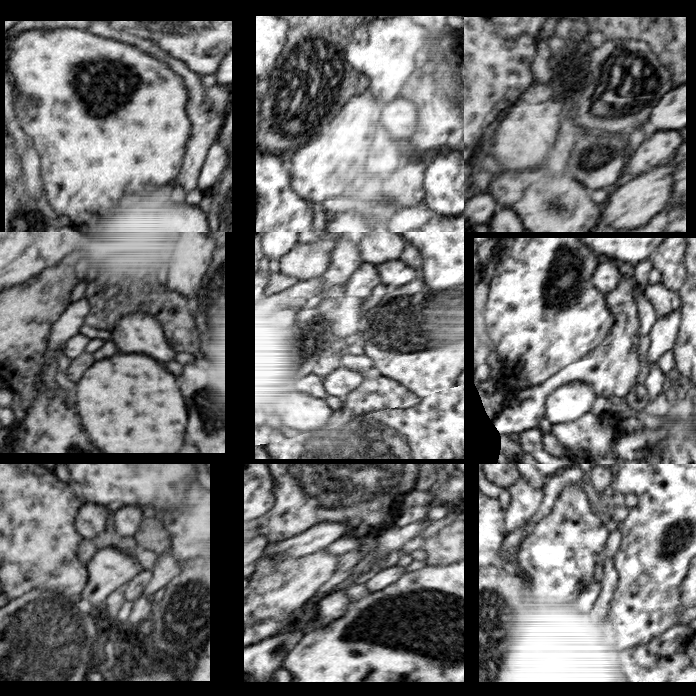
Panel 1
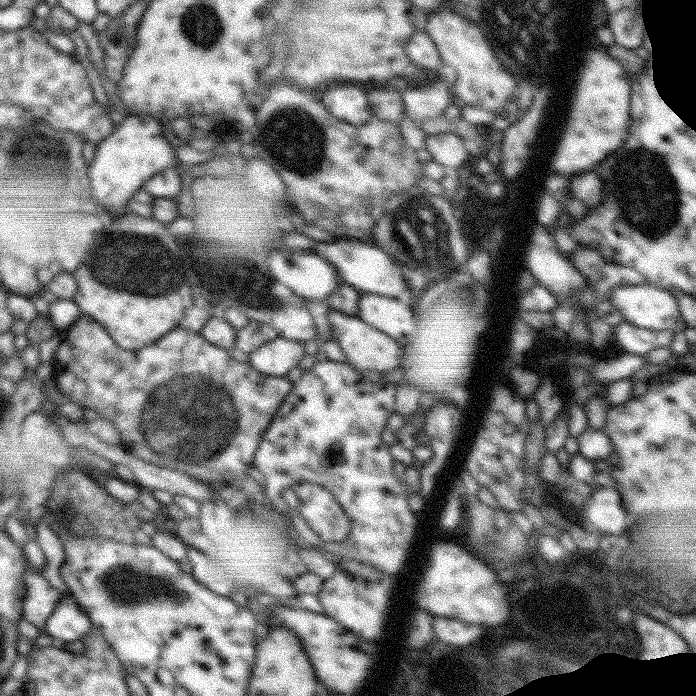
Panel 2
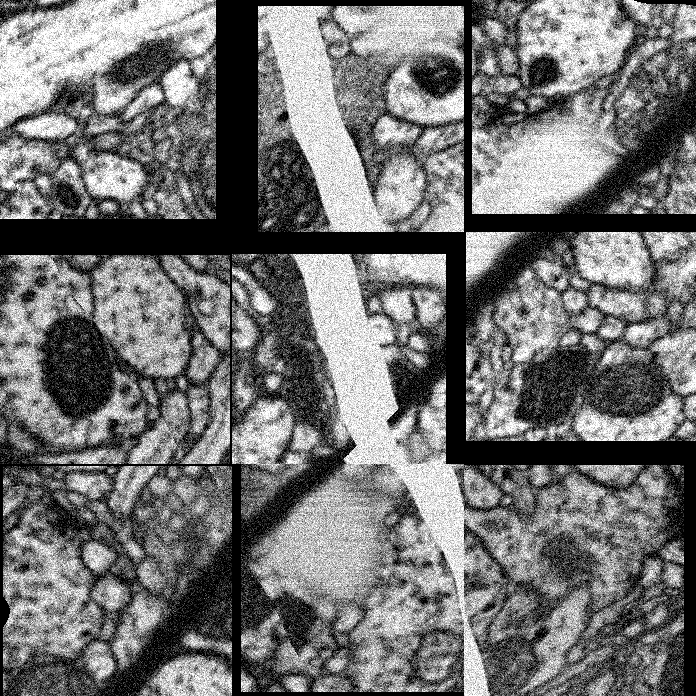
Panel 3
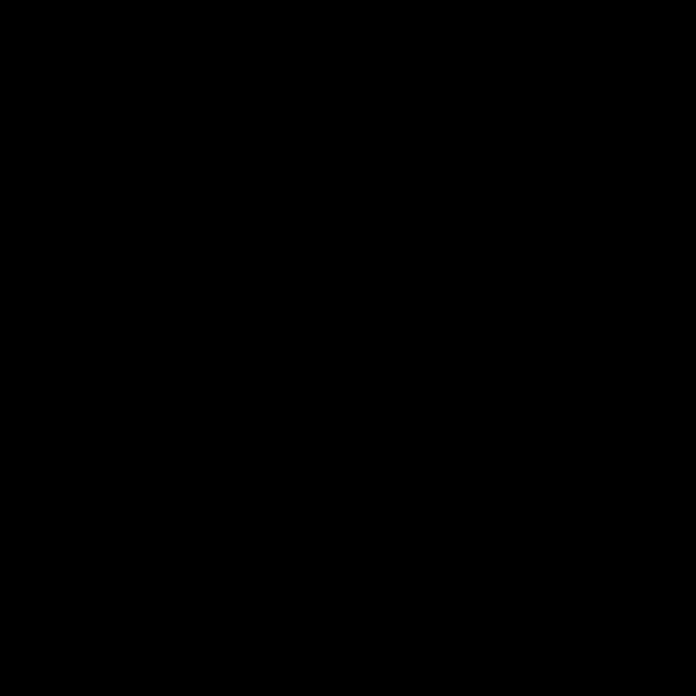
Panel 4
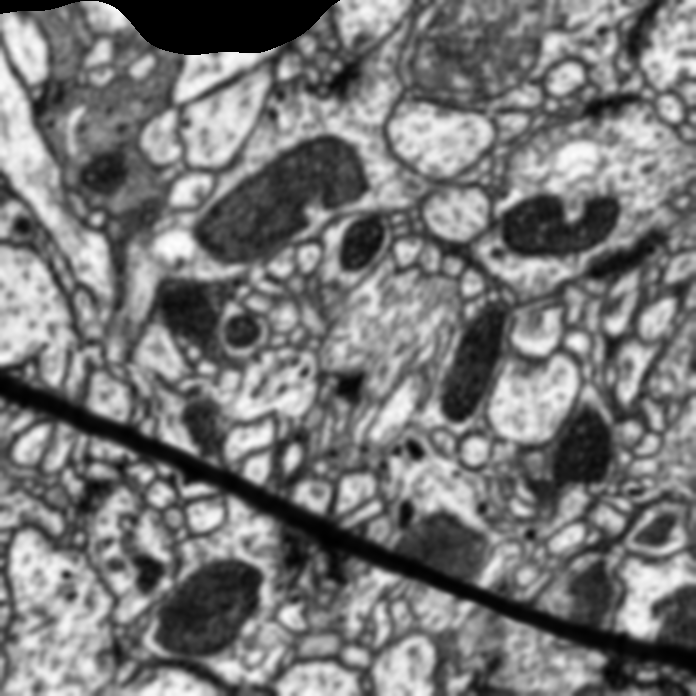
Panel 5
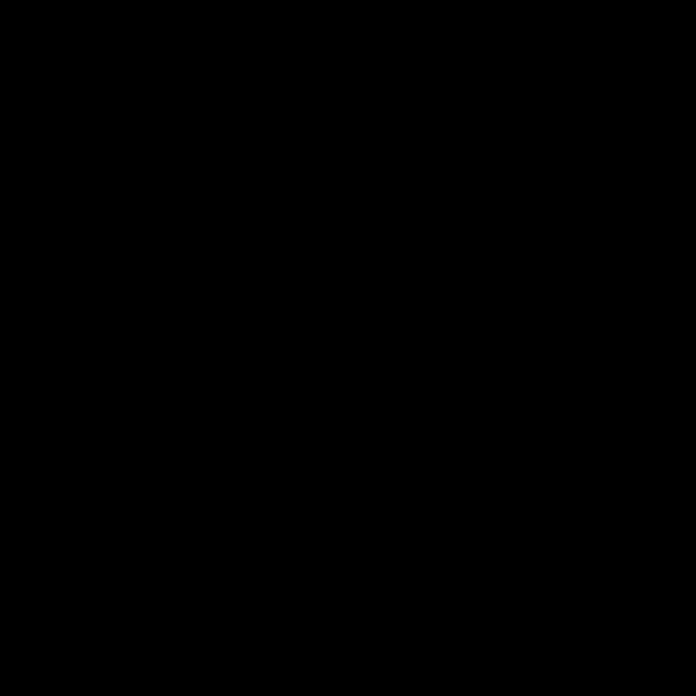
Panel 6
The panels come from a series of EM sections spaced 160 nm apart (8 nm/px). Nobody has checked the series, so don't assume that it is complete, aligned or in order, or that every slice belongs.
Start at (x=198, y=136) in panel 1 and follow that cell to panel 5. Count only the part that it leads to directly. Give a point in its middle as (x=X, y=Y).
(x=510, y=124)

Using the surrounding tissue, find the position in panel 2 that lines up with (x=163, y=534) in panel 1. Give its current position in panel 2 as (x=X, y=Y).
(x=519, y=466)

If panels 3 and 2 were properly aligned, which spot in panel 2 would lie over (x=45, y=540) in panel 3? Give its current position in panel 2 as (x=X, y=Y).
(x=679, y=398)

